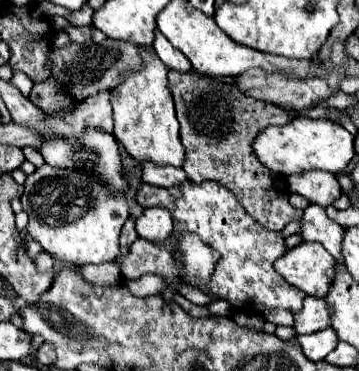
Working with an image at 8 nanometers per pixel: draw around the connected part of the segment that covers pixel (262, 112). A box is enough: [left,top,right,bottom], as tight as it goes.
[167,71,301,231]

